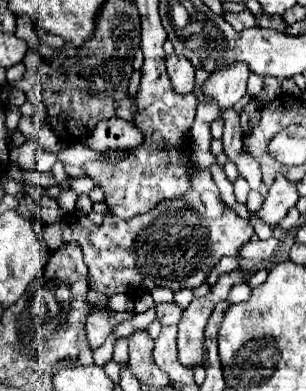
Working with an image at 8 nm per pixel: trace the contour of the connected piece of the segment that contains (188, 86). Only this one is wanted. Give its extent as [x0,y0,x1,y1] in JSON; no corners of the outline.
[166,54,194,94]

